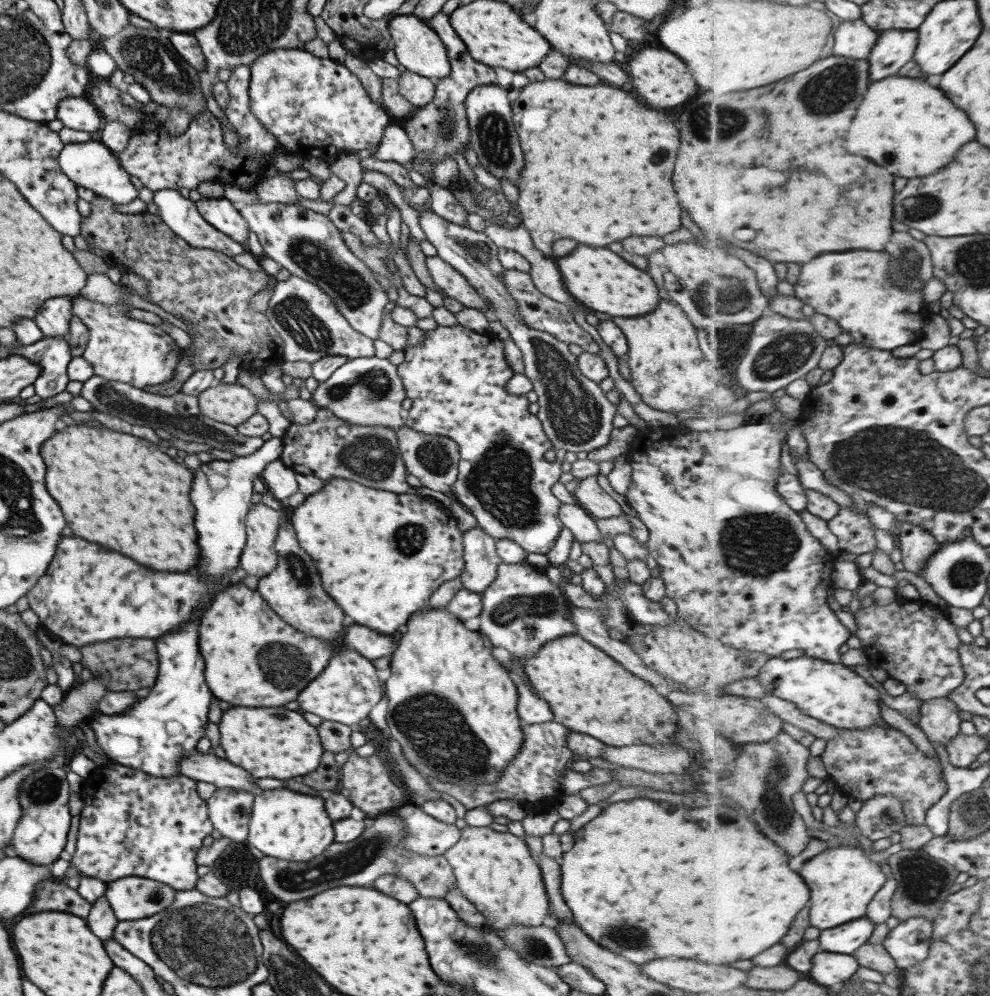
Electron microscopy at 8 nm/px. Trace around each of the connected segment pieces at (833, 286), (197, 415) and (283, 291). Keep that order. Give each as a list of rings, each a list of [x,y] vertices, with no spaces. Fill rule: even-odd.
[[[829,252],[803,266],[803,272],[794,285],[795,294],[815,312],[836,320],[851,336],[853,343],[886,351],[915,344],[923,338],[923,326],[927,322],[926,316],[919,316],[925,308],[924,292],[895,286],[889,276],[889,264],[889,252]]]
[[[97,375],[90,376],[82,382],[78,395],[87,400],[93,410],[121,418],[127,424],[149,426],[152,429],[161,428],[179,440],[207,444],[211,448],[230,452],[235,457],[249,456],[264,443],[261,437],[239,435],[234,426],[203,416],[199,410],[196,396],[193,395],[177,392],[171,396],[161,396],[145,392],[143,389],[133,388],[130,384],[105,380]]]
[[[290,275],[285,281],[276,282],[264,314],[281,337],[284,361],[303,361],[311,364],[324,356],[341,356],[348,359],[373,356],[372,340],[347,324],[328,294],[316,284],[298,276]]]

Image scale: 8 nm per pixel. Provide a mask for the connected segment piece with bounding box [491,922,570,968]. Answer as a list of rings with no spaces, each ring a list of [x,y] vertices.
[[[547,922],[536,927],[512,924],[504,929],[491,929],[497,936],[500,936],[500,939],[504,941],[505,946],[512,948],[517,953],[517,956],[520,956],[523,960],[526,960],[531,964],[556,968],[570,962],[563,943],[558,939],[555,929],[549,926]]]

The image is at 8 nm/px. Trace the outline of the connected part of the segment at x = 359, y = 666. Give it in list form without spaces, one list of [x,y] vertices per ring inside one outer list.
[[[343,646],[343,650],[331,657],[325,670],[297,694],[297,704],[305,712],[311,712],[323,720],[331,720],[354,729],[366,722],[371,708],[379,702],[382,695],[383,689],[371,662],[353,649]]]

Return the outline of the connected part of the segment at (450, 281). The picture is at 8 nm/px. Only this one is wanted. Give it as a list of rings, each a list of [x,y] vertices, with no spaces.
[[[437,255],[426,256],[424,262],[435,286],[444,297],[453,298],[464,307],[484,313],[492,310],[492,306],[487,305],[486,300],[466,281],[466,278]]]

